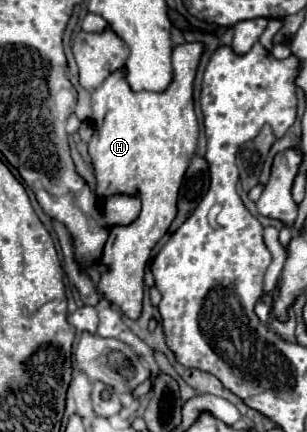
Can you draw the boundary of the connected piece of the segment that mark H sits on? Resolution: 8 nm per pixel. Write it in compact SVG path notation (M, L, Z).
M185 42L173 48L171 62L173 62L173 80L163 92L135 92L127 84L127 70L119 68L109 74L109 78L93 92L93 136L89 140L89 154L93 160L95 176L97 176L97 194L131 194L137 192L143 200L143 210L139 218L129 226L117 226L111 230L109 240L103 250L101 262L95 266L95 270L101 274L97 290L105 294L105 298L121 308L121 312L129 318L139 318L141 314L141 300L143 300L143 276L145 276L145 264L149 260L149 254L153 246L161 240L161 236L167 232L169 224L173 222L177 214L177 194L181 188L183 174L189 166L189 160L193 158L193 152L197 148L197 136L199 136L199 124L193 110L193 80L195 72L201 60L201 54L205 50L203 42Z

